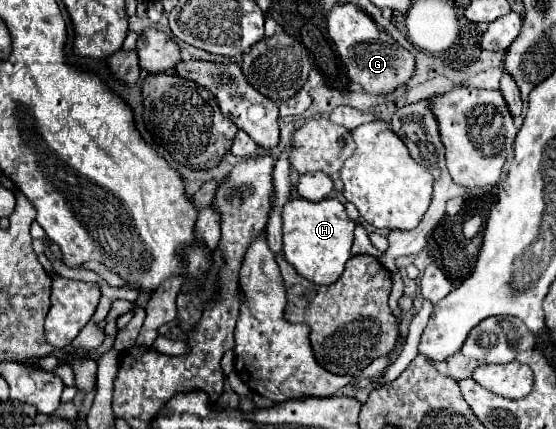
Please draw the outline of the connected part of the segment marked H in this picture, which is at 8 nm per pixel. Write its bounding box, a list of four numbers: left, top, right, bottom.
[283,198,355,284]

